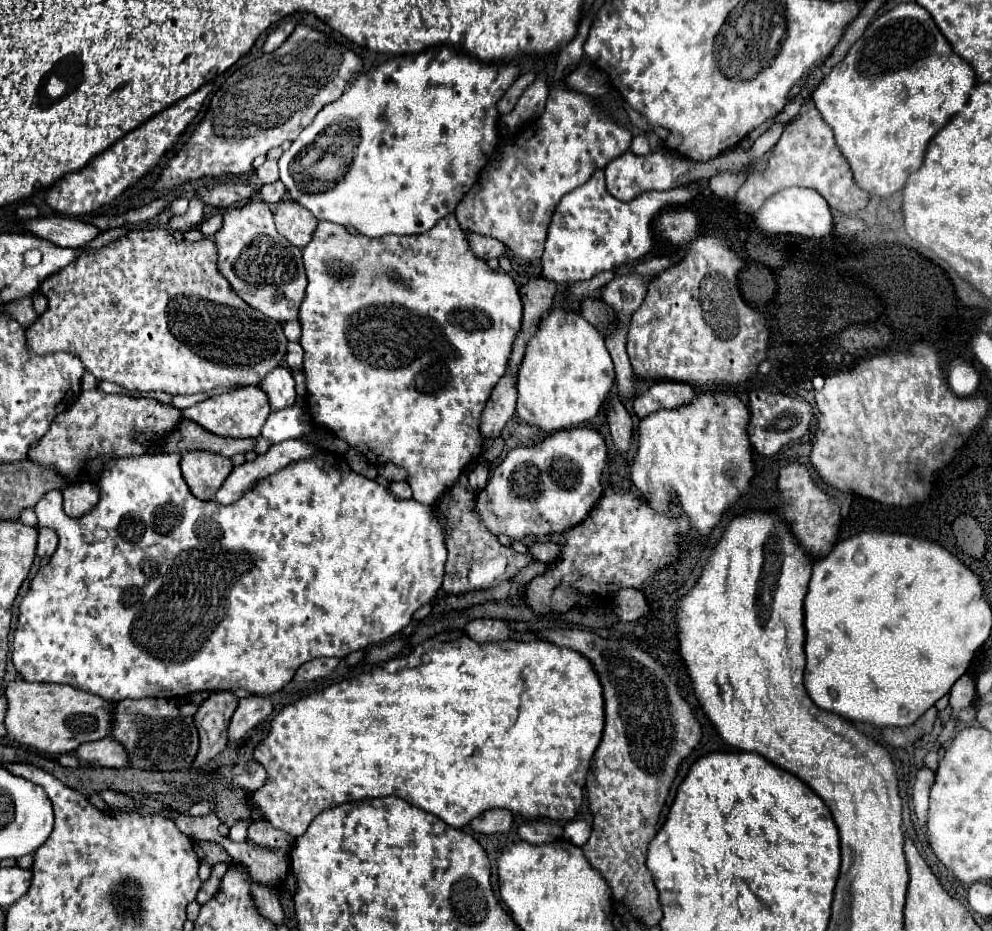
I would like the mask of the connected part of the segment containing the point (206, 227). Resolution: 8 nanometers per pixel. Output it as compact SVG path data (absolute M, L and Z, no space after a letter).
M214 214L214 216L206 218L206 220L200 224L200 230L204 232L204 236L210 238L214 232L220 230L220 226L222 226L222 216L220 216L220 214Z

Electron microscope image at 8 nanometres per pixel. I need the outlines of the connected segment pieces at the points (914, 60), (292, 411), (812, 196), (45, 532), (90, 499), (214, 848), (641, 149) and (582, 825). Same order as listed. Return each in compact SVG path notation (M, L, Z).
M902 2L864 30L848 54L822 78L812 92L812 100L824 122L834 130L836 144L848 160L856 184L870 196L890 198L900 192L908 176L922 166L928 142L964 108L974 86L976 76L972 66L952 50L934 18L920 8L920 4Z
M294 404L290 408L270 412L262 428L262 436L272 444L276 444L290 438L300 438L310 430L312 430L312 418L308 410L304 408L304 404Z
M790 186L780 190L778 194L770 196L764 206L754 214L756 224L762 228L766 234L802 234L808 238L824 238L834 232L834 216L828 206L828 202L812 188L800 188L800 186Z
M40 528L38 530L38 556L40 558L52 556L56 552L56 546L58 546L56 532L50 528Z
M82 482L64 488L64 512L72 518L80 518L98 504L98 486Z
M194 842L194 850L198 850L198 856L202 862L214 866L218 862L232 864L232 858L226 854L226 850L216 842Z
M644 134L634 136L630 150L632 150L634 154L650 154L650 152L652 152L652 150L650 150L650 146L648 146L648 138L646 138Z
M572 820L564 826L564 838L574 846L582 846L590 838L590 826L584 820Z

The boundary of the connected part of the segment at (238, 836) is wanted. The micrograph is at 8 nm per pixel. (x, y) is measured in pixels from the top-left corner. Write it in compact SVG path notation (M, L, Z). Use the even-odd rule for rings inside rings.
M238 822L236 826L230 828L228 838L234 840L234 842L242 842L242 840L246 840L246 830L248 830L248 826L250 826L248 822Z

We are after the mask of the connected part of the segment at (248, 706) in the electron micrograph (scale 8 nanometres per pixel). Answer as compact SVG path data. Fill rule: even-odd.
M264 696L242 698L228 724L228 740L234 742L246 738L250 730L254 729L258 722L262 722L270 712L272 704L268 698Z

